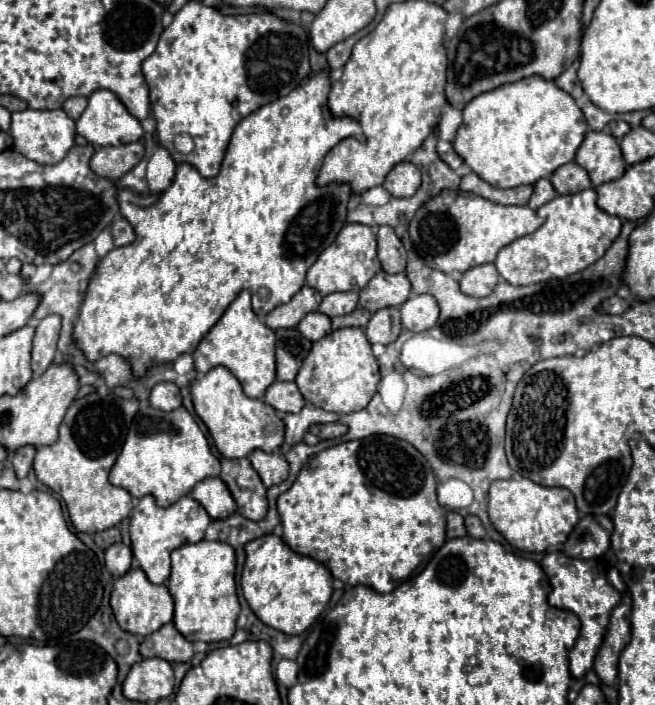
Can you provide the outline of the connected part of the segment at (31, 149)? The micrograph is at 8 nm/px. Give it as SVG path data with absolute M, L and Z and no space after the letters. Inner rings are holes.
M26 109L20 113L12 113L10 133L14 139L14 149L20 151L24 157L28 157L40 165L56 165L74 147L76 123L62 109L56 109L56 111Z

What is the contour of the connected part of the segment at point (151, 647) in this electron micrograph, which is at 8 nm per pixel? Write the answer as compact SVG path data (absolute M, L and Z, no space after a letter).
M168 623L154 631L152 635L144 637L140 643L142 657L160 657L168 663L186 663L194 655L194 647L186 641L174 623Z

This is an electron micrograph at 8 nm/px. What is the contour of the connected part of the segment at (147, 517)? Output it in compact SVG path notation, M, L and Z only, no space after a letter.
M146 495L138 501L138 505L132 511L132 519L130 519L132 553L138 559L146 577L152 583L162 585L170 577L170 553L180 545L202 541L208 525L210 525L210 517L206 515L204 507L188 495L166 509L158 507L152 495Z

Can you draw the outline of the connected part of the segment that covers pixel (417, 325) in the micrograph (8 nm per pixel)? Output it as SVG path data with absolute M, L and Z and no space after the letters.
M412 295L402 307L402 325L408 331L428 331L436 325L440 307L432 295Z

